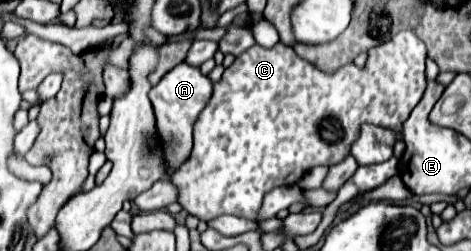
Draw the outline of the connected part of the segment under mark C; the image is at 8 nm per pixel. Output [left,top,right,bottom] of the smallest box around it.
[172,31,426,221]

